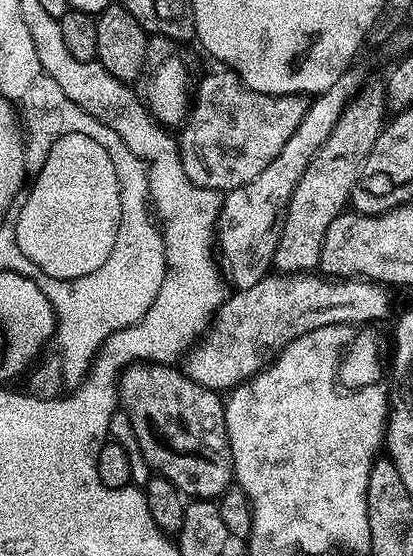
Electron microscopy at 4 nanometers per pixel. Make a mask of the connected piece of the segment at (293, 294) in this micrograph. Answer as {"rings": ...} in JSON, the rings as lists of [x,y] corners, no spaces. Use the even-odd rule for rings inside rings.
{"rings":[[[279,273],[268,274],[266,279],[257,281],[257,285],[235,291],[232,299],[231,296],[224,298],[207,330],[182,356],[181,370],[193,381],[197,381],[197,385],[205,385],[220,393],[230,392],[232,387],[239,386],[256,372],[262,371],[270,360],[297,337],[310,336],[311,331],[335,327],[338,323],[371,323],[374,319],[385,318],[389,307],[387,291],[386,286],[370,281],[330,281],[315,273],[286,276]]]}

